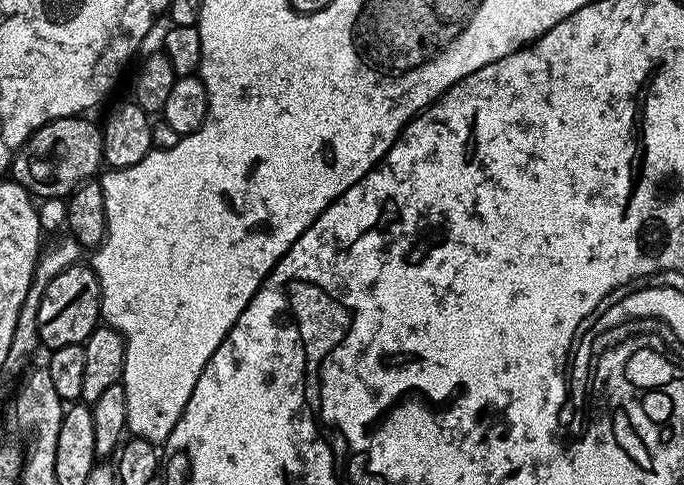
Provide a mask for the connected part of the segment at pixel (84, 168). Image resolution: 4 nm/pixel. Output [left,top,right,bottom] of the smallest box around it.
[11,114,104,201]

